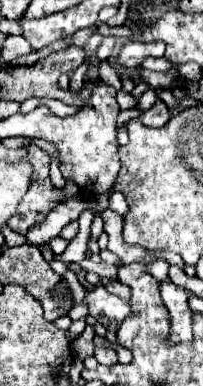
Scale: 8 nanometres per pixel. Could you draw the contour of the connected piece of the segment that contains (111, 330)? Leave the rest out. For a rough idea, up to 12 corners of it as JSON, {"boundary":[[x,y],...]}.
{"boundary":[[100,285],[86,293],[90,315],[120,345],[116,329],[132,313],[130,301]]}

